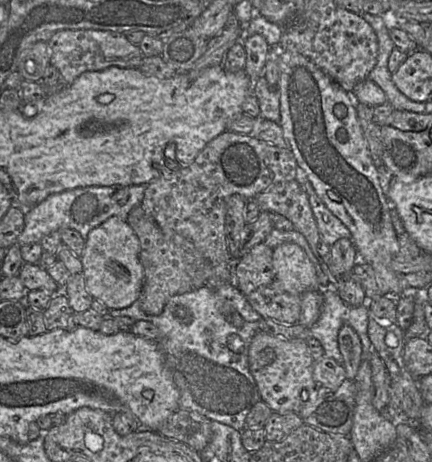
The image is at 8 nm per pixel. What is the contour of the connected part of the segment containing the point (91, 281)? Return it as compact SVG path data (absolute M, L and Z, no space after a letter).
M112 216L92 229L81 256L87 291L110 310L123 309L140 298L144 270L140 260L140 241L126 220Z

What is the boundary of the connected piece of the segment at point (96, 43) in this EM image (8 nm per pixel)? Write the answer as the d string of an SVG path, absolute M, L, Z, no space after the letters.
M60 30L47 42L50 65L55 67L67 84L72 84L83 73L103 71L109 67L138 68L143 59L138 45L130 43L125 34L98 30Z

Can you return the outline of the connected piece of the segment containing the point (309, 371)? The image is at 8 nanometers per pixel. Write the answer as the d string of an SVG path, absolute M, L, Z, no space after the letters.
M259 331L253 337L249 348L249 369L257 384L260 398L276 413L300 412L302 396L304 402L304 396L313 393L317 388L317 383L313 379L314 362L304 339L286 339Z

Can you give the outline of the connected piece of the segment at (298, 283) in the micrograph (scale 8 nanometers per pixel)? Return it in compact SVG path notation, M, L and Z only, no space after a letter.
M284 242L274 247L272 264L275 280L285 291L302 295L322 289L313 264L299 245Z

